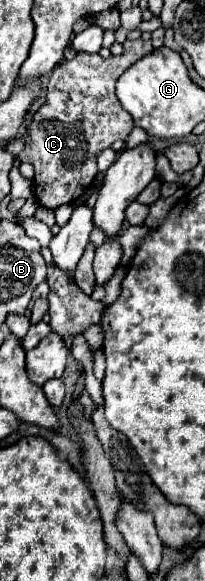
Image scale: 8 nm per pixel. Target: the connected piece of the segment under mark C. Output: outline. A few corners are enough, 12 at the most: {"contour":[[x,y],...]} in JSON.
{"contour":[[150,41],[78,53],[48,81],[30,141],[34,195],[56,209],[134,129],[114,83]]}

